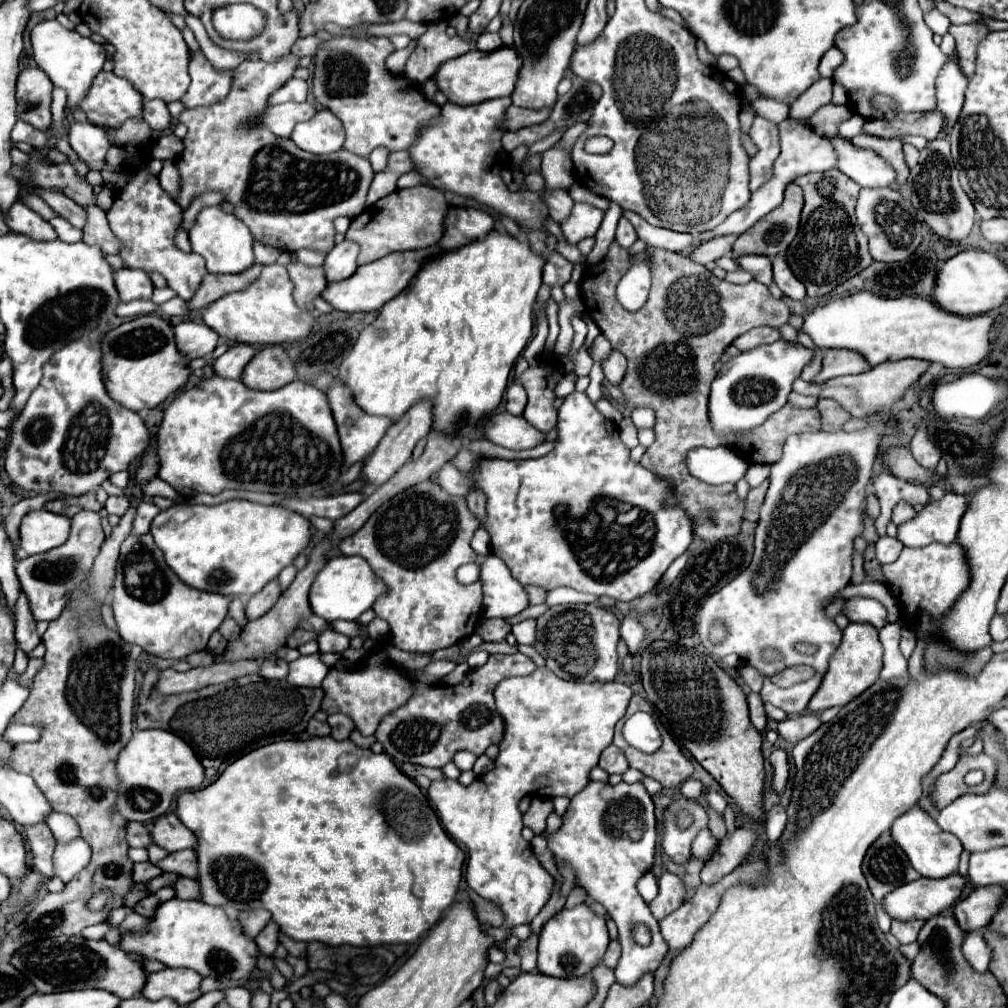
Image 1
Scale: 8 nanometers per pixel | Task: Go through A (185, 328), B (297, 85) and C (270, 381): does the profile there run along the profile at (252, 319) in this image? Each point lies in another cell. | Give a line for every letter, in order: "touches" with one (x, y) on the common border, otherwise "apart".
A: touches (211, 328)
B: apart
C: touches (272, 344)

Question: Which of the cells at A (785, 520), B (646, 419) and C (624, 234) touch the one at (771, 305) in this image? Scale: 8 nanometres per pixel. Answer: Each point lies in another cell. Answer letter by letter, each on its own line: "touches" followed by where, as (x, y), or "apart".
A: touches (788, 437)
B: touches (649, 407)
C: touches (620, 245)

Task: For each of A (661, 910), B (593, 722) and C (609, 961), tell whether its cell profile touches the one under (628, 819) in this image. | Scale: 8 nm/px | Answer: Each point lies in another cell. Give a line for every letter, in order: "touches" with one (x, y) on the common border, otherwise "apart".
A: touches (651, 913)
B: touches (579, 790)
C: touches (621, 952)

